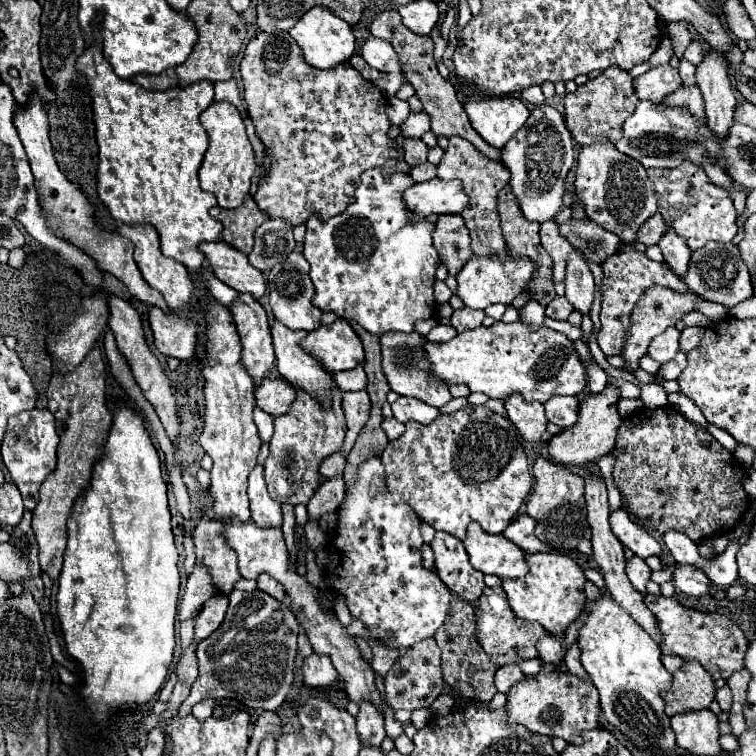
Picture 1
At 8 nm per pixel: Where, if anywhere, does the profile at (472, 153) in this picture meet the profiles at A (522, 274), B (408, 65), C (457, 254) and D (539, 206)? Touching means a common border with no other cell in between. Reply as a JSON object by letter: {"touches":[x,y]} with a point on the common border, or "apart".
{"A":{"touches":[490,255]},"B":{"touches":[475,147]},"C":{"touches":[468,233]},"D":{"touches":[507,170]}}

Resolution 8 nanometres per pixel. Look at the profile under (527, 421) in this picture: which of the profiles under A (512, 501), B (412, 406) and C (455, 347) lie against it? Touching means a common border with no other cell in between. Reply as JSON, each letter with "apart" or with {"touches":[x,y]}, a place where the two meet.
{"A":{"touches":[514,425]},"B":"apart","C":{"touches":[523,398]}}

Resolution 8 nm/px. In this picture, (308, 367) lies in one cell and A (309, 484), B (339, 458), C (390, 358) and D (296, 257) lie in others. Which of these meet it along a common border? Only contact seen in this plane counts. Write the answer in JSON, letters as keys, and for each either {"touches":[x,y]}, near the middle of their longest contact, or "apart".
{"A":{"touches":[316,400]},"B":"apart","C":"apart","D":{"touches":[289,328]}}

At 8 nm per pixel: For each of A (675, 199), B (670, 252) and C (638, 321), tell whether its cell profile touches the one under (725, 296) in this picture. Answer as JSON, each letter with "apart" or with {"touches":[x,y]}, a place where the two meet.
{"A":{"touches":[711,241]},"B":{"touches":[688,264]},"C":{"touches":[693,292]}}

